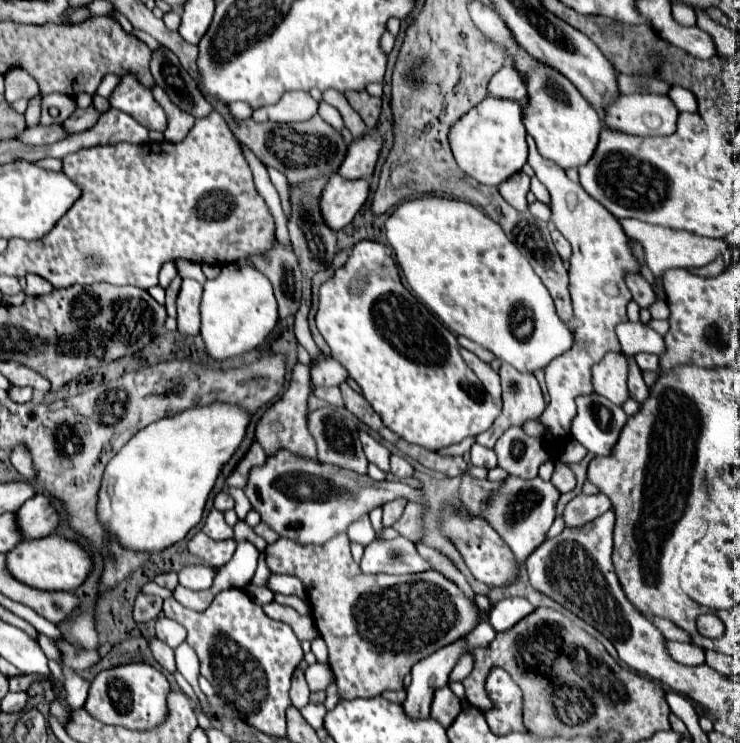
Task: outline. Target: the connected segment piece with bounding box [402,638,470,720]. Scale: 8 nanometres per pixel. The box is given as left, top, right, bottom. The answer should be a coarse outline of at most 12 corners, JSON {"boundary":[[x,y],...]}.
{"boundary":[[466,638],[412,668],[404,714],[428,718],[434,690],[468,650]]}

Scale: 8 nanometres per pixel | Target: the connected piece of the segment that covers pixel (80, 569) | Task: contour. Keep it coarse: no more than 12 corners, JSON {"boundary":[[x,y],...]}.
{"boundary":[[50,534],[6,554],[18,582],[48,592],[76,590],[90,556]]}

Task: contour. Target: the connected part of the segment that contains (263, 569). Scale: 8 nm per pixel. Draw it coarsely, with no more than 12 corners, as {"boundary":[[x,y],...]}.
{"boundary":[[264,554],[258,560],[258,570],[248,586],[268,586],[270,570],[264,562]]}

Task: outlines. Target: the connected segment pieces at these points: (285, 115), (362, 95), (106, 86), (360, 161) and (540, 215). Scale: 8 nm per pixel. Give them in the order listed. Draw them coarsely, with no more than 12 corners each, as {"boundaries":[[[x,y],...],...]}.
{"boundaries":[[[288,92],[256,122],[304,122],[318,112],[308,92]],[[348,90],[344,96],[366,122],[368,130],[378,124],[376,110],[382,100]],[[106,74],[100,82],[96,96],[108,98],[118,80],[114,74]],[[366,134],[348,146],[342,178],[370,178],[382,140]],[[535,201],[529,211],[535,219],[548,222],[551,210],[548,205]]]}

